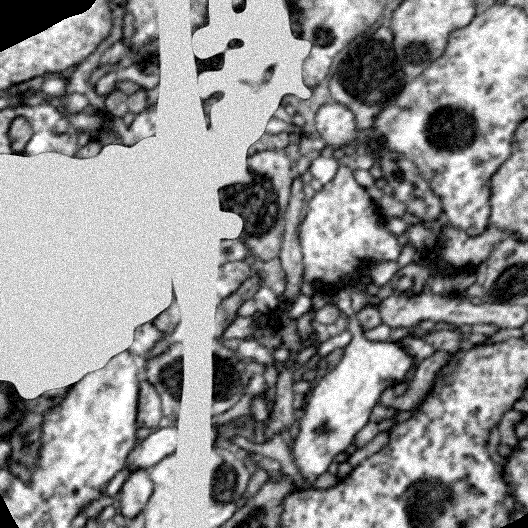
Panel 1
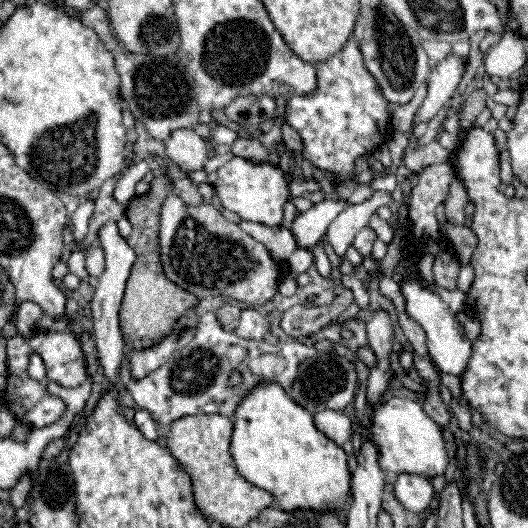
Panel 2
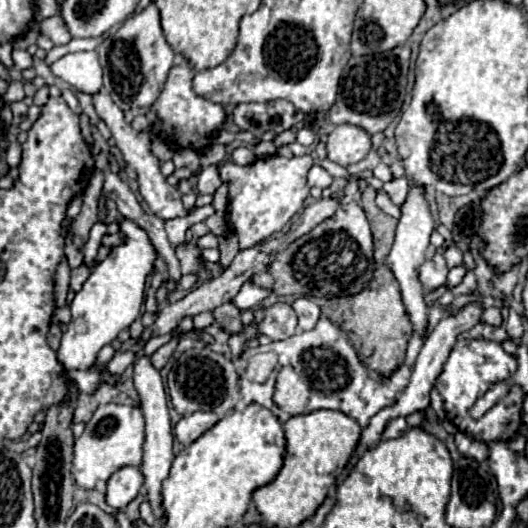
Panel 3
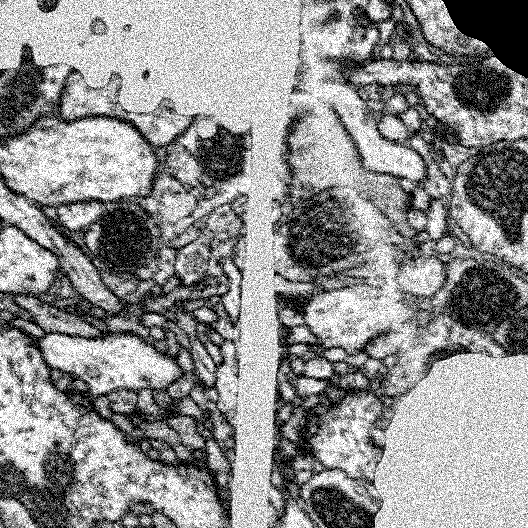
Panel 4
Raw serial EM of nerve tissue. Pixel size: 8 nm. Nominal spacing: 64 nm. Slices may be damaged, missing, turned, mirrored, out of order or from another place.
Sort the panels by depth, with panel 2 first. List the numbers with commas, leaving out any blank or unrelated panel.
2, 4, 3, 1

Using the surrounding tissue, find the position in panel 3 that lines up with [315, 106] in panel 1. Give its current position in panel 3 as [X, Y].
[377, 149]

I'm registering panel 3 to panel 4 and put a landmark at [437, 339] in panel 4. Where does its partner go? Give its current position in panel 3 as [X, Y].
[309, 91]

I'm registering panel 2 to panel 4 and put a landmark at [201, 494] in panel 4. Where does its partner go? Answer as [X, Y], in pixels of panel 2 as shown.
[461, 151]

